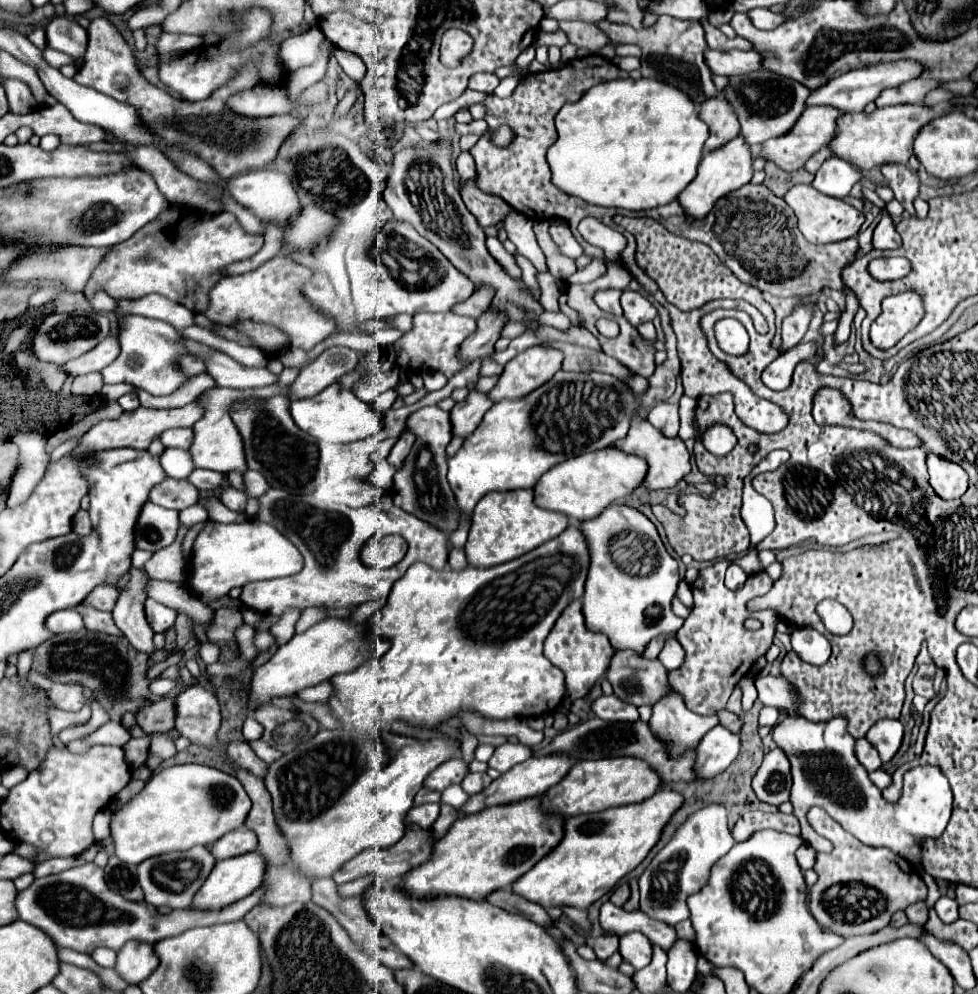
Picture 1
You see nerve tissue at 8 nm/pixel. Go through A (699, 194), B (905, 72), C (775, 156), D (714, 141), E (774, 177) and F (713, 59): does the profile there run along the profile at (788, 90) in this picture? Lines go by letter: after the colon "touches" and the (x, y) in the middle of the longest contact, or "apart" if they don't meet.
A: touches (744, 141)
B: touches (806, 98)
C: touches (783, 133)
D: touches (733, 110)
E: apart
F: touches (745, 73)

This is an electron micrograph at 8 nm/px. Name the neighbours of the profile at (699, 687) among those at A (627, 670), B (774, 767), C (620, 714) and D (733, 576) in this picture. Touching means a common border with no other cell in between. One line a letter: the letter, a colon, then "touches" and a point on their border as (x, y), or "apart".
A: touches (667, 681)
B: apart
C: apart
D: touches (742, 569)

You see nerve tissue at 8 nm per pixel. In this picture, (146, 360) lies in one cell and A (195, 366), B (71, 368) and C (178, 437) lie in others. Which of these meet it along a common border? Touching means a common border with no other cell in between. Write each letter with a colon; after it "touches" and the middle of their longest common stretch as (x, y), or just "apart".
A: touches (179, 369)
B: touches (116, 356)
C: apart

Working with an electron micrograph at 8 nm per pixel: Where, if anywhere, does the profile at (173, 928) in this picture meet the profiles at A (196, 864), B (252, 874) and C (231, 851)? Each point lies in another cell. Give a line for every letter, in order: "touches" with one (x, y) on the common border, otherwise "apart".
A: touches (149, 903)
B: touches (223, 907)
C: apart

